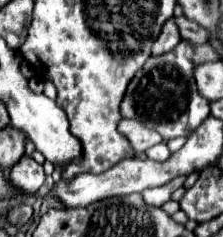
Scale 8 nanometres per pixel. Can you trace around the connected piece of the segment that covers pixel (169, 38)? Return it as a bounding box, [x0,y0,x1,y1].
[152,19,180,55]

